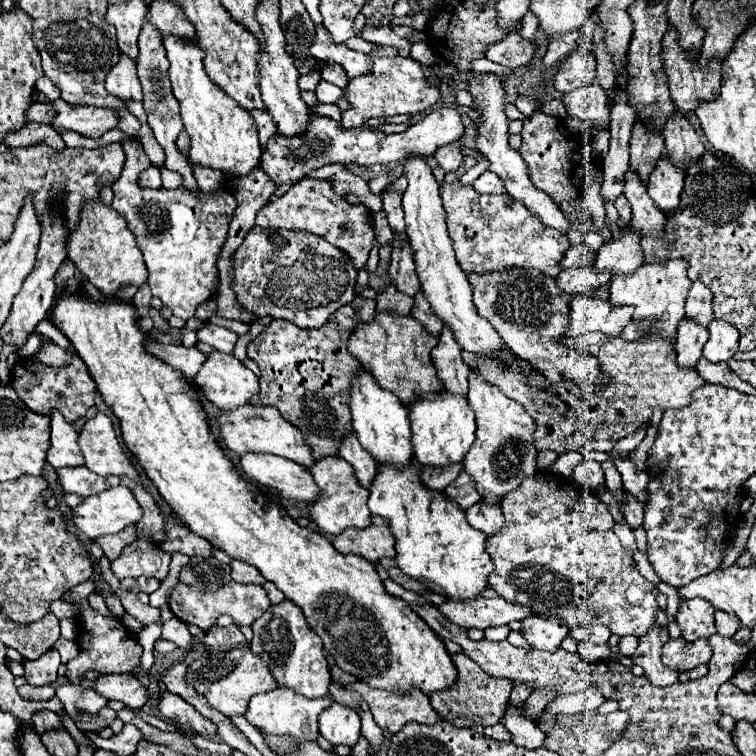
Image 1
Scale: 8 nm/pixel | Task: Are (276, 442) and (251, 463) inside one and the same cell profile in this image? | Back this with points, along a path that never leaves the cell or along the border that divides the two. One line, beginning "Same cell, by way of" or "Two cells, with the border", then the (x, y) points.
Two cells, with the border (240, 455), (248, 453), (275, 454), (275, 456), (282, 456), (284, 459), (292, 460), (310, 469)

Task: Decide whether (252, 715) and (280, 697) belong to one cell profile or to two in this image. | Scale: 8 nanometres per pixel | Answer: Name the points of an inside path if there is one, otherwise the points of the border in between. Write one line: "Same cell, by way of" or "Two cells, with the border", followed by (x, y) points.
Same cell, by way of (253, 713)

